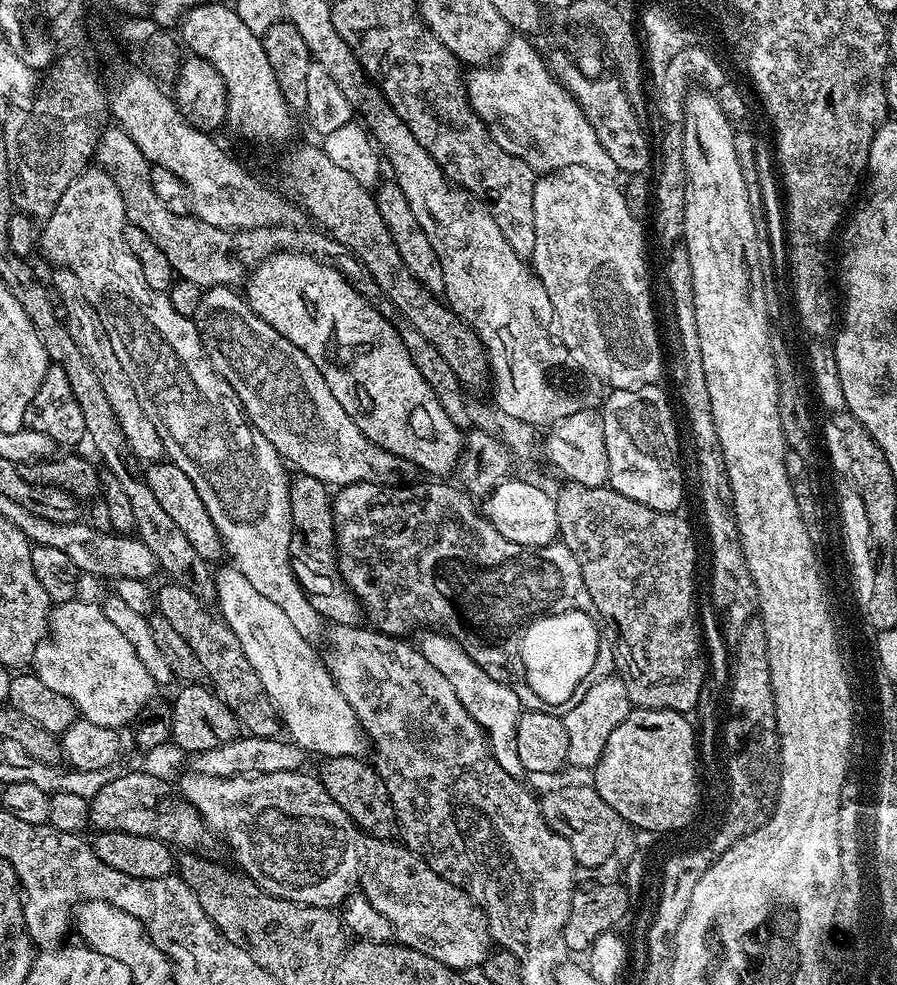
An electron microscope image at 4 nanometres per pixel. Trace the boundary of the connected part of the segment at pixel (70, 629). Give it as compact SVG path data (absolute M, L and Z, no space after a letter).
M77 598L53 607L50 631L45 640L36 647L30 664L31 667L36 667L33 668L36 677L46 682L50 690L63 694L65 698L70 698L70 702L74 702L77 713L83 719L102 727L120 730L123 729L123 724L131 725L136 715L158 696L156 679L150 674L150 670L146 670L146 666L142 666L138 654L134 654L134 646L130 646L122 630L118 630L118 626L114 626L114 622L106 618L103 607L92 600Z

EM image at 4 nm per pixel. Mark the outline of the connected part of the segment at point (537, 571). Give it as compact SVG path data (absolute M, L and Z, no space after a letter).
M358 482L345 484L339 489L340 493L332 496L332 521L336 524L336 571L339 579L360 600L360 606L367 623L377 632L385 636L403 637L404 632L411 630L415 624L428 624L431 620L440 620L439 627L460 644L466 652L482 668L493 676L495 682L504 686L514 686L518 682L518 662L520 652L524 652L524 642L528 632L552 618L560 618L566 614L596 614L594 598L590 598L590 590L586 590L586 582L582 578L582 570L570 554L568 547L563 542L553 542L541 548L522 546L518 542L510 542L510 538L502 538L498 530L494 530L491 522L478 511L478 504L472 496L452 482L428 482L432 484L412 484L409 488L387 488L387 483Z

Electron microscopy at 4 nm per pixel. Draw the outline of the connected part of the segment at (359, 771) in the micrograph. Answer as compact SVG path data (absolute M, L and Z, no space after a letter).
M329 756L318 769L318 775L326 794L346 810L357 829L364 828L374 840L395 841L400 836L400 823L396 821L396 811L392 805L390 794L386 790L386 782L382 782L380 773L367 759L359 756Z

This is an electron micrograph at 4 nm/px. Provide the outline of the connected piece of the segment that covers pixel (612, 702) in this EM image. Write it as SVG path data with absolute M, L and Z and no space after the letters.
M604 676L601 680L595 680L579 693L578 699L562 716L566 734L570 738L568 764L577 764L580 768L588 768L587 770L595 769L596 763L602 758L602 750L606 750L606 741L610 739L610 734L614 734L614 729L628 717L634 707L621 677Z

